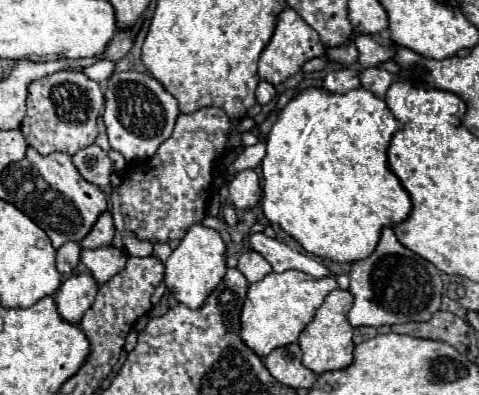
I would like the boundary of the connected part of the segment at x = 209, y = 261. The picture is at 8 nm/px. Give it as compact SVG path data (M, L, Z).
M196 224L196 226L190 226L180 246L170 254L166 262L164 282L178 302L186 304L188 308L200 308L204 300L208 298L208 294L220 284L226 270L228 270L226 268L226 244L222 236L212 228Z

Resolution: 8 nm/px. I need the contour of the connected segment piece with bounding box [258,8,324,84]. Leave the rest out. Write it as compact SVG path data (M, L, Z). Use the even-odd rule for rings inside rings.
M286 8L280 12L274 34L272 34L268 46L260 54L260 60L258 60L260 80L266 80L270 84L280 84L286 78L290 78L292 74L296 74L306 60L320 56L320 54L324 54L324 46L318 38L318 32L312 30L292 8Z

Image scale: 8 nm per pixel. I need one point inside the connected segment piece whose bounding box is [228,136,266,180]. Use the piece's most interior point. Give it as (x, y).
(252, 156)

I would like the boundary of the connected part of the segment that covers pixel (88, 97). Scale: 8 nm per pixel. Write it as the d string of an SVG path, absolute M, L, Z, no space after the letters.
M60 70L56 74L30 82L26 106L28 112L22 120L20 130L28 146L38 150L42 156L50 152L66 152L72 156L78 150L94 144L98 134L96 122L104 108L104 96L98 82L90 80L86 74Z

